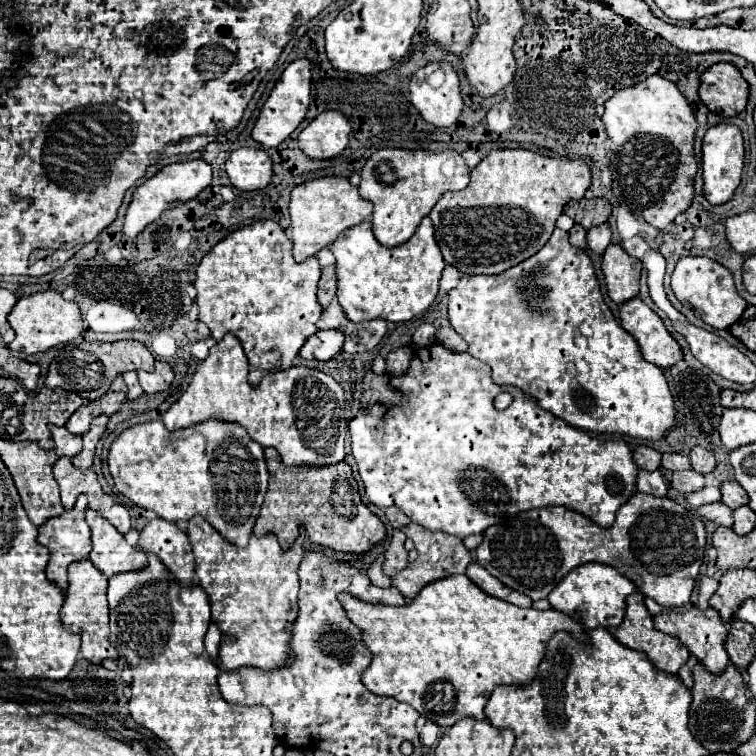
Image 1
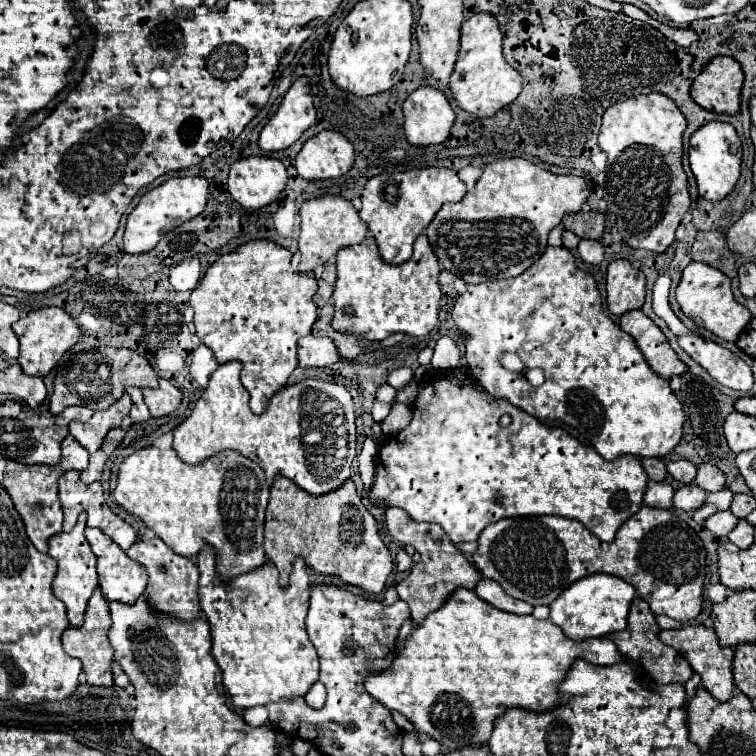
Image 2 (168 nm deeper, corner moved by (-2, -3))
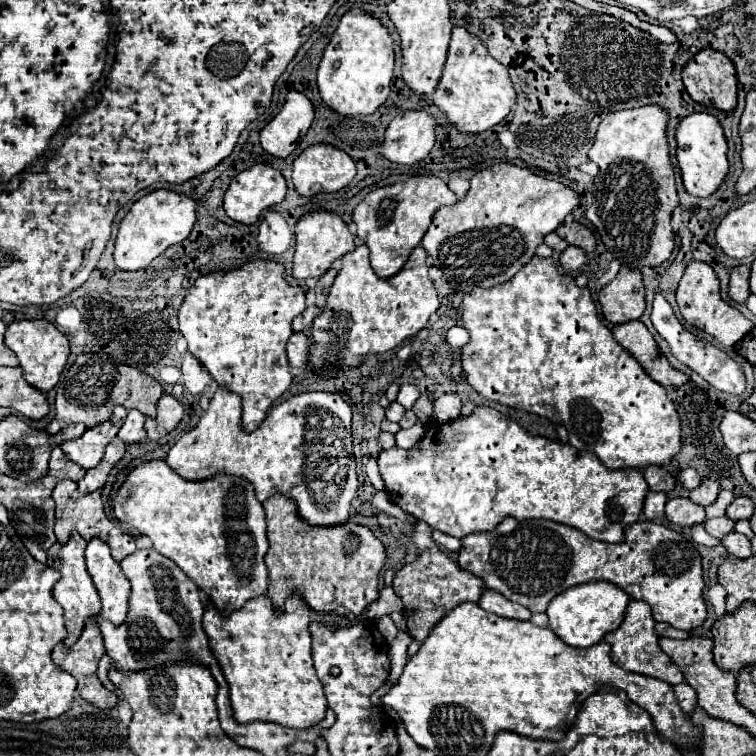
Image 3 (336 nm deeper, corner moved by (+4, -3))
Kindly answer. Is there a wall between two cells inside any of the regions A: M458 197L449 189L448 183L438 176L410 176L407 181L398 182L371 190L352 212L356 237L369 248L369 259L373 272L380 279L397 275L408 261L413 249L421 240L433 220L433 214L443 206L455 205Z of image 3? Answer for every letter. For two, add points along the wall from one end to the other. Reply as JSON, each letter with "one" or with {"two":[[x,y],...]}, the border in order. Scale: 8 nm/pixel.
{"A":"one"}

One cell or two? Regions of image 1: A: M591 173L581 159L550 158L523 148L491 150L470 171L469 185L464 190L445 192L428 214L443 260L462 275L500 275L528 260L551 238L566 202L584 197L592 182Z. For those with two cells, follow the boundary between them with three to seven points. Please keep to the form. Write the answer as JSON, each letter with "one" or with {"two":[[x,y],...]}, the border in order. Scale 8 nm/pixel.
{"A":"one"}

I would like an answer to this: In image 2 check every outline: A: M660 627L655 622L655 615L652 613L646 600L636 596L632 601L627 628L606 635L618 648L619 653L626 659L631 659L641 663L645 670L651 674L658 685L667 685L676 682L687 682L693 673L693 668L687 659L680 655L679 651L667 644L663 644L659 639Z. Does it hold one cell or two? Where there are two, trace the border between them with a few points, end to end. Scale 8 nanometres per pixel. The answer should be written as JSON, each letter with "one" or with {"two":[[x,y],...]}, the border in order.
{"A":"one"}

